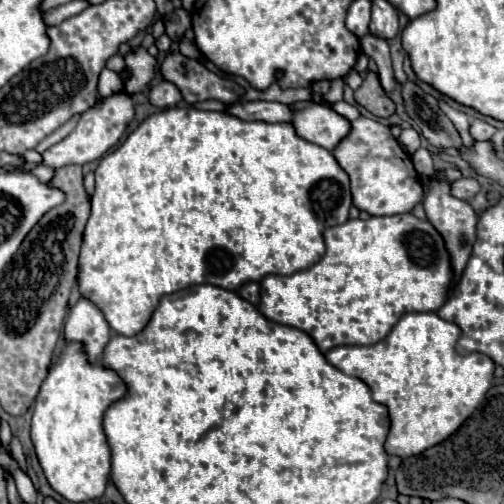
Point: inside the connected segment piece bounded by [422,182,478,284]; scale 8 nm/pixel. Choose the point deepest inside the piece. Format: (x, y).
(454, 219)

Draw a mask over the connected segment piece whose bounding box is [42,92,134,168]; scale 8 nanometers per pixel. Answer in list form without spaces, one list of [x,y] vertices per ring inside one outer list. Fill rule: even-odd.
[[[118,92],[110,98],[104,98],[104,102],[98,108],[90,108],[86,114],[80,116],[78,126],[68,134],[68,138],[54,144],[42,154],[42,164],[50,168],[62,168],[66,164],[86,164],[102,158],[102,154],[106,154],[112,146],[116,146],[132,116],[134,116],[134,106],[126,92]]]

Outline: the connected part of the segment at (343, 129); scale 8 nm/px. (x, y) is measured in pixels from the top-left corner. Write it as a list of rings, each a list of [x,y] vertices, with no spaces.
[[[320,102],[294,110],[290,124],[300,138],[326,150],[334,150],[336,144],[350,132],[350,122]]]

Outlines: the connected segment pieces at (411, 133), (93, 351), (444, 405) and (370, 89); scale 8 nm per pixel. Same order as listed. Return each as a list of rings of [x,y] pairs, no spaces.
[[[402,130],[398,136],[398,144],[402,146],[402,150],[406,150],[406,154],[414,154],[418,150],[418,132],[416,130]]]
[[[80,298],[78,304],[70,308],[64,338],[66,342],[80,342],[84,346],[88,362],[94,364],[110,340],[110,326],[90,300]]]
[[[412,312],[404,314],[378,344],[336,346],[326,352],[326,360],[334,368],[360,378],[372,390],[374,402],[388,408],[390,432],[384,444],[386,454],[408,458],[440,444],[484,400],[494,378],[494,362],[484,354],[460,356],[456,352],[458,338],[458,326],[442,320],[436,312]]]
[[[368,72],[364,82],[358,90],[354,90],[354,100],[372,112],[376,118],[390,118],[394,114],[394,102],[384,92],[384,88],[378,82],[378,76],[374,72]]]

